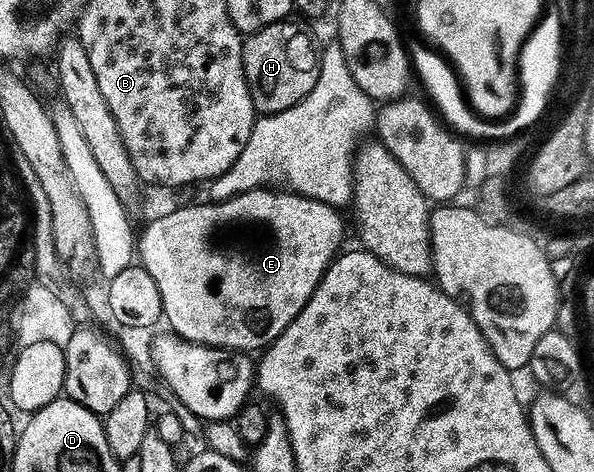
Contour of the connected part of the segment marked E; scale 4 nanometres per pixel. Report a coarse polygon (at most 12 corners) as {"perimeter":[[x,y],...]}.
{"perimeter":[[259,188],[136,238],[179,338],[261,351],[343,249],[339,207]]}

